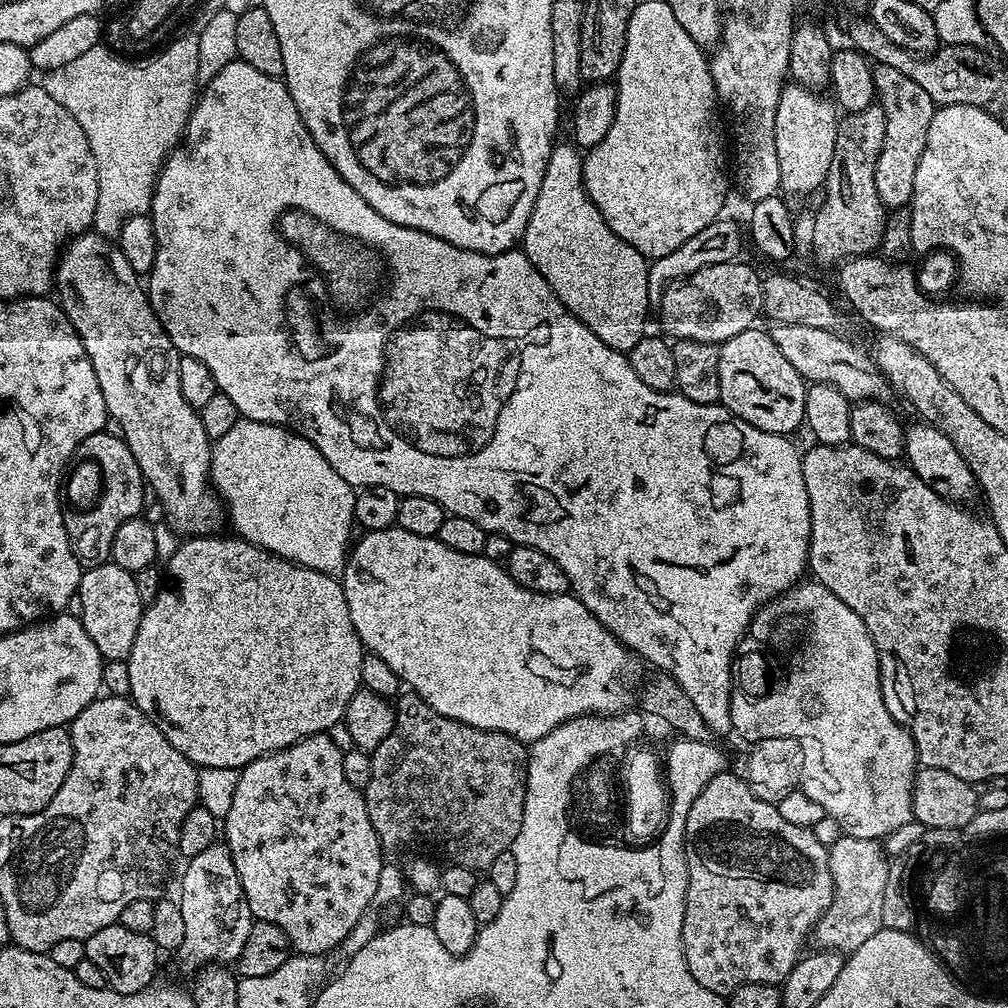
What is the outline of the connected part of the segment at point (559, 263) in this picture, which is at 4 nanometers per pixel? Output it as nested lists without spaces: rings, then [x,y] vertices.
[[[567,143],[552,145],[530,222],[526,222],[522,251],[574,318],[590,326],[606,346],[626,354],[646,334],[649,261],[606,226],[606,218],[584,189],[581,149]]]

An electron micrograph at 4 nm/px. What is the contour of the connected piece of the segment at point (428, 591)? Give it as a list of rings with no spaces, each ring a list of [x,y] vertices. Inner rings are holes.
[[[393,526],[386,530],[364,532],[361,537],[360,541],[357,539],[351,545],[342,577],[346,606],[350,606],[350,622],[354,622],[354,630],[358,630],[358,638],[364,643],[365,649],[373,656],[380,656],[382,662],[386,662],[386,666],[390,666],[390,670],[394,670],[394,674],[398,674],[401,681],[438,714],[454,718],[466,726],[474,726],[478,730],[501,732],[513,736],[515,740],[535,742],[550,734],[550,730],[578,716],[612,718],[631,709],[628,707],[632,704],[632,675],[636,672],[637,661],[627,646],[614,638],[614,634],[610,634],[610,630],[606,630],[606,626],[602,626],[602,622],[598,622],[598,618],[594,618],[594,614],[590,614],[590,610],[586,610],[586,606],[582,606],[582,602],[574,594],[547,596],[541,592],[526,590],[518,586],[514,578],[510,578],[503,563],[482,554],[458,554],[458,550],[450,550],[450,546],[434,536],[410,534],[410,530]]]

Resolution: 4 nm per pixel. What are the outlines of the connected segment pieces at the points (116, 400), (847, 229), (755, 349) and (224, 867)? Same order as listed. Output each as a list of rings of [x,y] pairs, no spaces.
[[[89,230],[79,236],[73,236],[63,245],[60,259],[56,261],[56,270],[54,273],[54,292],[58,297],[58,303],[62,311],[66,314],[66,318],[74,326],[74,330],[84,340],[86,346],[86,354],[90,358],[90,366],[94,366],[94,374],[98,374],[98,386],[102,386],[102,398],[106,398],[106,410],[110,417],[111,423],[117,424],[121,428],[122,439],[130,446],[130,454],[134,454],[134,458],[138,462],[138,466],[142,470],[147,487],[154,495],[160,499],[160,504],[164,507],[163,519],[177,533],[187,534],[189,537],[194,536],[211,536],[219,533],[223,524],[226,524],[226,509],[217,493],[214,491],[213,485],[210,483],[210,465],[212,462],[212,444],[208,436],[203,430],[200,414],[197,409],[190,406],[190,402],[186,402],[186,398],[182,398],[182,386],[178,386],[178,362],[180,361],[180,351],[174,346],[174,342],[170,342],[170,338],[164,334],[164,327],[158,322],[158,318],[152,309],[152,303],[148,300],[148,294],[145,285],[142,283],[141,277],[130,266],[130,262],[126,262],[126,254],[122,254],[119,243],[110,242],[109,237],[97,234],[95,231]]]
[[[874,103],[866,110],[849,112],[839,121],[834,142],[834,158],[830,162],[828,177],[824,179],[822,195],[824,201],[812,220],[812,252],[824,264],[839,265],[854,256],[866,256],[875,253],[880,247],[886,219],[886,209],[878,198],[878,186],[874,186],[874,170],[882,142],[886,134],[886,114],[879,103]]]
[[[753,326],[734,334],[734,338],[719,345],[718,386],[720,403],[750,426],[758,430],[773,432],[779,436],[792,434],[796,427],[804,424],[804,407],[808,393],[806,382],[786,362],[778,346],[774,346],[771,331]]]
[[[217,842],[185,864],[188,865],[180,880],[178,901],[186,932],[178,956],[195,966],[215,963],[231,965],[242,954],[242,946],[246,946],[246,937],[250,935],[254,917],[246,902],[238,870],[234,870],[230,850],[227,844]]]

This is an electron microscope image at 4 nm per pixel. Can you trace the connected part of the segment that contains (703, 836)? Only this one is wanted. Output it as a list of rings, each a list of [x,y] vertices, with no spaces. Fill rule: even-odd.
[[[731,770],[720,772],[694,798],[694,806],[690,806],[690,814],[686,814],[686,830],[684,831],[684,861],[688,867],[688,885],[686,886],[686,910],[682,918],[682,942],[684,943],[684,957],[686,966],[690,966],[690,974],[694,974],[694,982],[698,986],[706,986],[714,994],[722,997],[731,996],[738,986],[743,984],[775,984],[784,983],[786,974],[794,970],[794,966],[800,961],[805,951],[804,939],[809,939],[810,933],[815,929],[822,914],[830,906],[832,901],[832,875],[830,874],[830,862],[828,861],[828,848],[808,828],[787,820],[775,803],[760,801],[751,790],[751,786],[743,775],[735,776]]]

